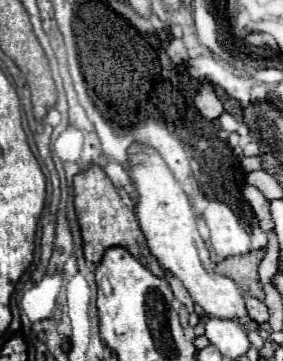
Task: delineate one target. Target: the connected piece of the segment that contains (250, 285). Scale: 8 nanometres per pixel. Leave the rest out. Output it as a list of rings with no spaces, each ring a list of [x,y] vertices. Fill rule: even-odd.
[[[265,250],[259,252],[247,252],[243,256],[233,256],[217,262],[215,270],[227,278],[233,278],[245,292],[249,292],[255,298],[263,298],[263,288],[259,284],[257,266],[263,260]]]

